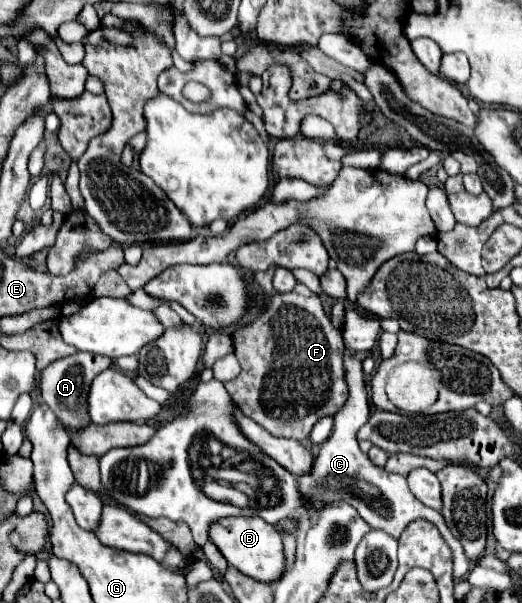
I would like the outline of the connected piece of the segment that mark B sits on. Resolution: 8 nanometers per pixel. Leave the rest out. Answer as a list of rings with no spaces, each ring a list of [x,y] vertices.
[[[236,516],[236,518],[220,518],[208,530],[210,540],[222,552],[230,566],[238,568],[242,574],[260,580],[260,582],[274,582],[284,572],[284,552],[282,552],[282,536],[276,528],[264,522],[258,516]]]

